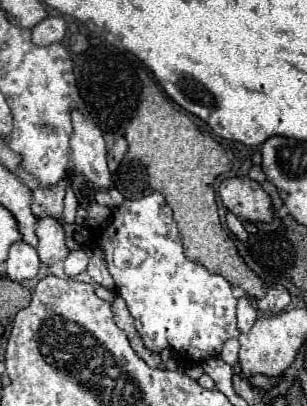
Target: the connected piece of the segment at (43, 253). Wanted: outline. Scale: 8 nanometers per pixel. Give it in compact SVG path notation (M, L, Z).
M52 217L38 219L36 235L38 235L36 251L40 261L58 261L58 253L68 253L68 247L64 243L64 229L56 219Z

